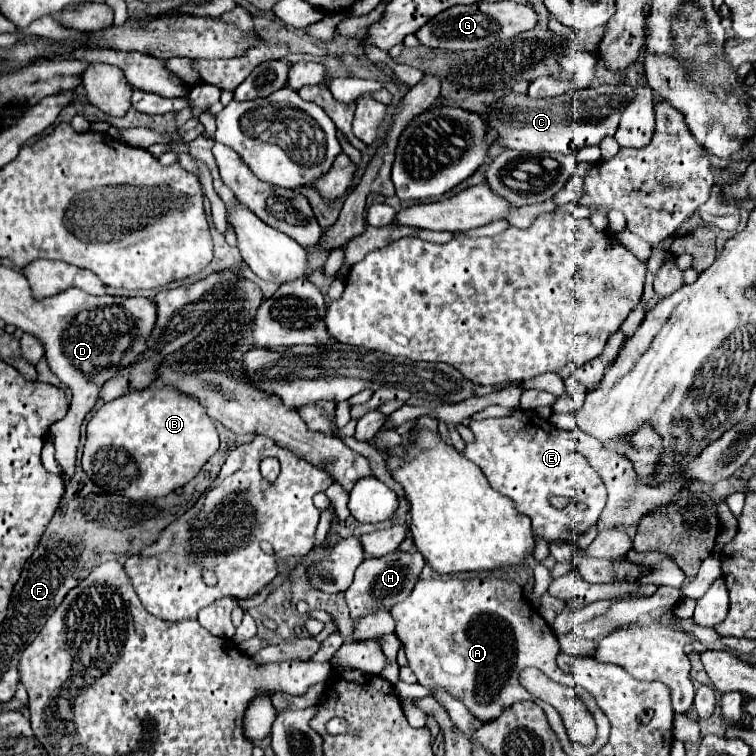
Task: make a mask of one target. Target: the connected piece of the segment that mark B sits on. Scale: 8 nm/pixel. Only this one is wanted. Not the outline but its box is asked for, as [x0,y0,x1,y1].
[83,387,219,499]

